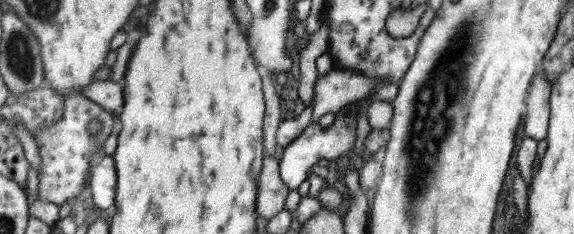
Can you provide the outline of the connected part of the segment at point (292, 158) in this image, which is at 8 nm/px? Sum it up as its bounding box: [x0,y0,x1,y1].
[277,102,358,190]

